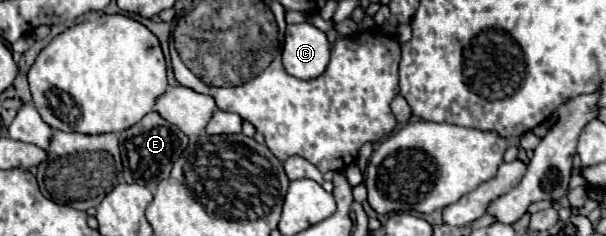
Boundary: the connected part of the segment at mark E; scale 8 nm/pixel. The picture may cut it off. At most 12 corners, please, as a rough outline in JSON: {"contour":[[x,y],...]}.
{"contour":[[158,112],[118,138],[124,180],[152,192],[188,146]]}

